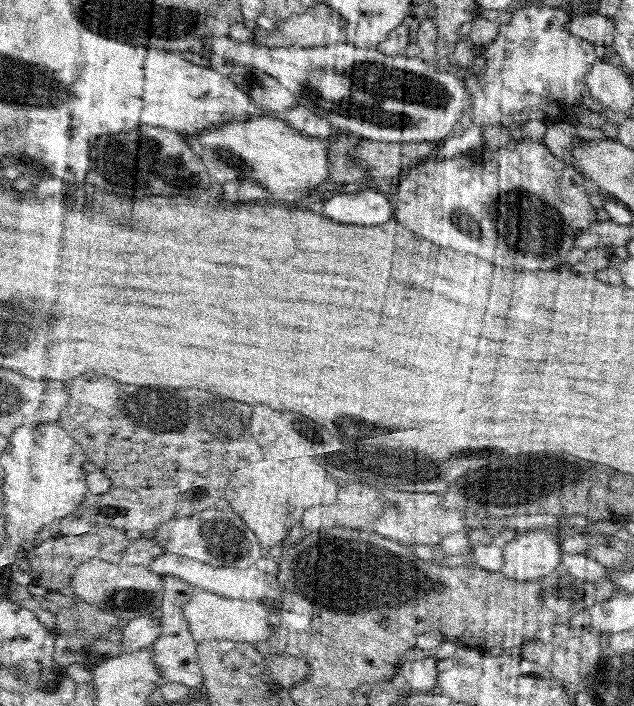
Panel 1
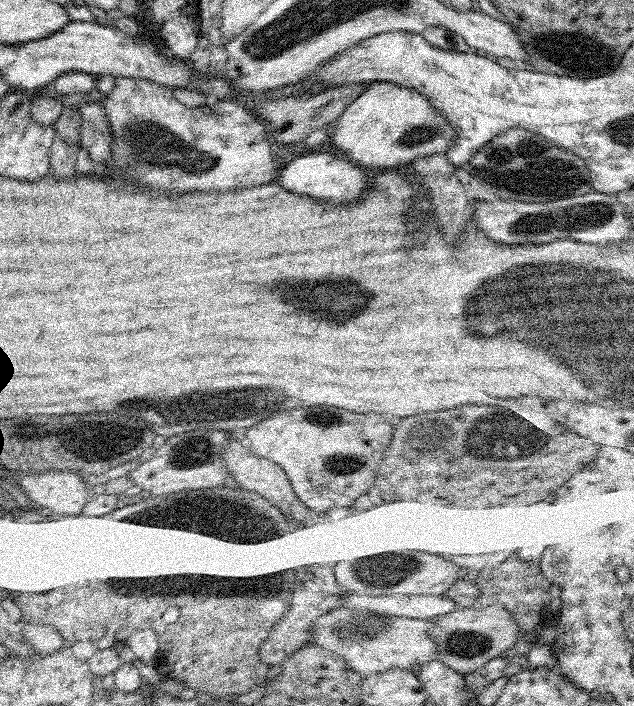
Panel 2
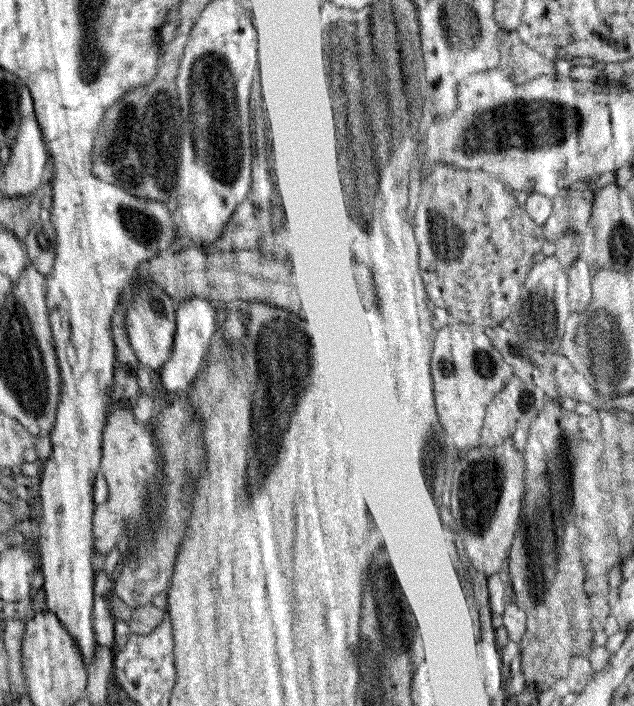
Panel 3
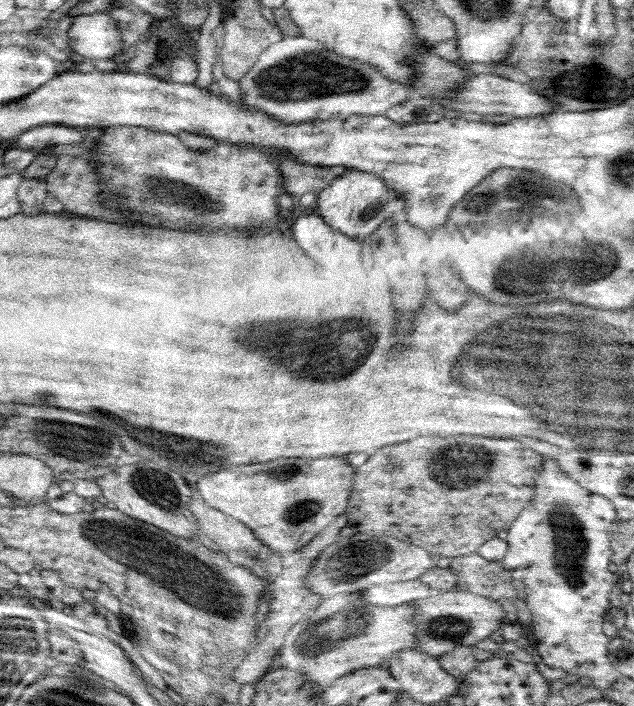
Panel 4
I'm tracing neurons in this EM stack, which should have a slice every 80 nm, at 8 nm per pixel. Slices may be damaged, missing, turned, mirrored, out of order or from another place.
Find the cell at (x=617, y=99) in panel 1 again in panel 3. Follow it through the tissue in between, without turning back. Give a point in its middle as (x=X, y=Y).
(x=10, y=577)

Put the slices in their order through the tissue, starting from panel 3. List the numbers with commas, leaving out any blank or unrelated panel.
3, 4, 2, 1

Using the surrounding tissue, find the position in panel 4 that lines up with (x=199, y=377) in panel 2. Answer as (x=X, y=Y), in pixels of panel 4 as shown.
(x=161, y=411)

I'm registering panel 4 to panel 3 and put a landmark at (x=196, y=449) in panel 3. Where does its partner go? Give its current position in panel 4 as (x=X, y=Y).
(x=251, y=266)

